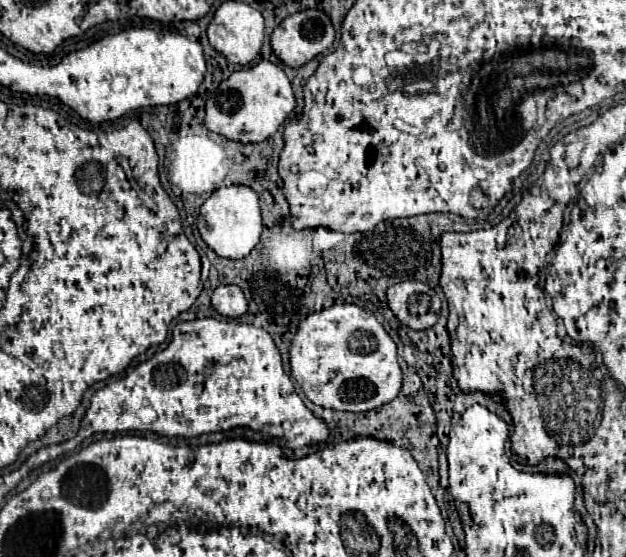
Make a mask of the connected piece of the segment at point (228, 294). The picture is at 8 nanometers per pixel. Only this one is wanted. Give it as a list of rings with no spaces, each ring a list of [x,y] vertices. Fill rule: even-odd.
[[[227,284],[227,286],[217,286],[211,296],[213,308],[227,318],[239,318],[247,312],[247,300],[241,292],[239,286]]]

